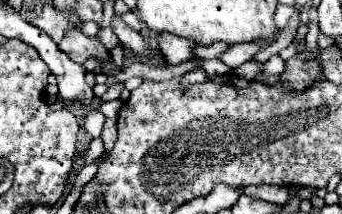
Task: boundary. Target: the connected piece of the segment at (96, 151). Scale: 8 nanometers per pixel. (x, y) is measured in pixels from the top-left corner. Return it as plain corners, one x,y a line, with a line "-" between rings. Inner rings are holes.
101,138
93,139
86,150
81,155
81,160
84,165
94,162
105,151

